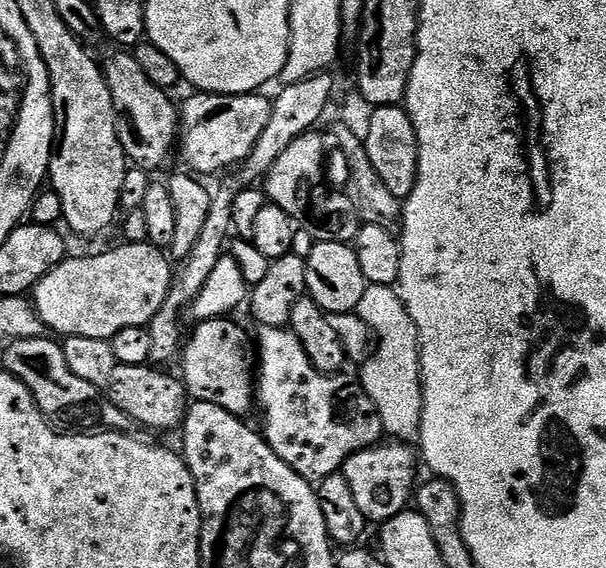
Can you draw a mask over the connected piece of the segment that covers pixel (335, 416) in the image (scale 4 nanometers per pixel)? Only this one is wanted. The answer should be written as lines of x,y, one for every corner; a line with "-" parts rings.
260,328
259,361
257,357
257,409
263,412
261,432
269,447
297,475
312,483
324,481
329,475
340,472
343,464
355,453
380,444
384,436
383,421
375,404
367,397
358,380
350,381
344,375
322,373
311,365
301,343
290,328

